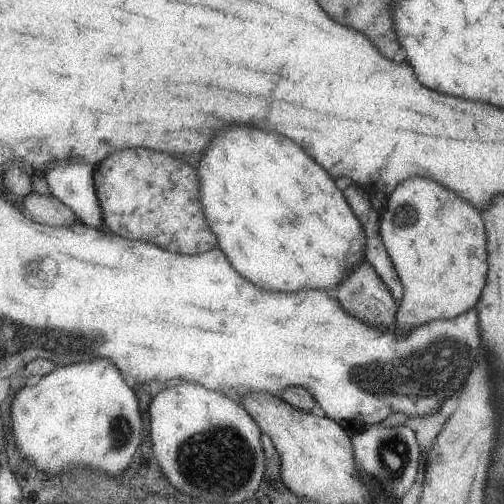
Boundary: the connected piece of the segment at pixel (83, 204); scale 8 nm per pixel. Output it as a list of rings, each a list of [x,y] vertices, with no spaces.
[[[66,159],[47,170],[44,179],[50,194],[72,208],[79,222],[99,228],[104,218],[95,188],[95,169],[89,162]]]

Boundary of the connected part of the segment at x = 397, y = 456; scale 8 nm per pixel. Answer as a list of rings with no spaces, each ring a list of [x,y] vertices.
[[[373,424],[363,426],[361,430],[356,429],[351,435],[351,440],[354,444],[354,458],[359,474],[373,476],[387,496],[403,500],[413,488],[419,472],[421,445],[417,440],[417,434],[406,425],[383,428],[379,424]]]

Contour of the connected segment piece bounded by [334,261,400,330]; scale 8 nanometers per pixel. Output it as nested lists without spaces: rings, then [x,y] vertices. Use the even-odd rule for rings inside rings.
[[[369,261],[354,268],[354,271],[339,285],[334,295],[343,305],[345,312],[351,313],[351,316],[359,318],[365,324],[375,326],[375,328],[383,328],[383,330],[395,326],[400,309],[399,304],[391,294],[390,288],[385,284],[383,277]]]

